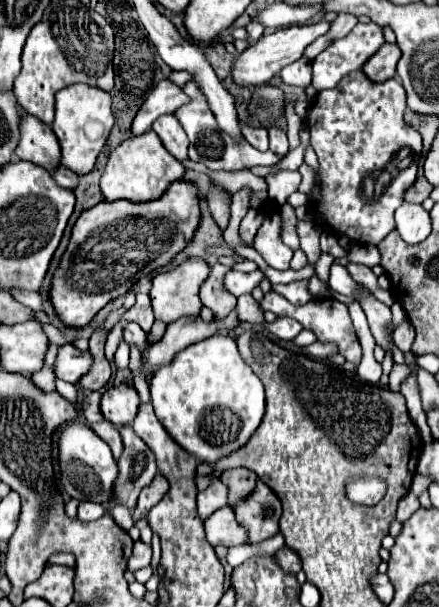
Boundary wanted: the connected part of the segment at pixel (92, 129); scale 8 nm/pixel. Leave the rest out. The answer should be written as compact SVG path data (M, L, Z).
M74 83L56 93L56 119L52 123L52 131L56 133L62 147L62 165L72 169L74 173L86 175L92 171L96 157L110 135L112 125L112 97L108 91L86 83Z

